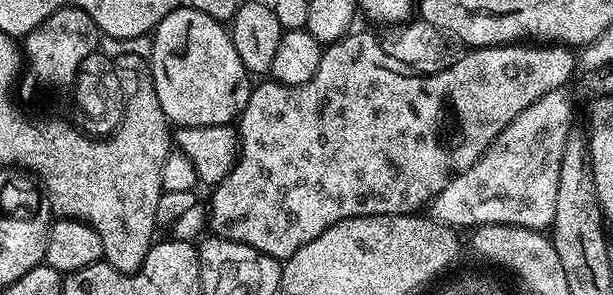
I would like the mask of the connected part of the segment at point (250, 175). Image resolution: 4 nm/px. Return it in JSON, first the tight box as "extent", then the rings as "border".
{"extent":[208,31,576,261],"border":[[[362,31],[359,35],[354,34],[355,33],[347,33],[343,39],[336,40],[335,43],[329,44],[329,46],[323,50],[322,56],[320,57],[320,65],[316,65],[316,73],[312,73],[312,81],[304,81],[304,85],[296,85],[295,87],[285,87],[284,84],[273,81],[262,81],[266,83],[260,84],[259,87],[257,84],[257,86],[251,90],[248,101],[246,102],[246,108],[243,109],[242,114],[236,123],[236,130],[240,140],[238,160],[234,163],[234,168],[223,177],[222,182],[219,183],[217,187],[213,188],[211,195],[214,196],[211,197],[210,203],[208,202],[208,227],[217,238],[231,239],[237,243],[243,243],[252,249],[256,249],[260,253],[272,256],[272,258],[276,260],[285,261],[292,257],[292,253],[296,253],[296,249],[300,249],[304,245],[308,245],[308,241],[320,237],[320,233],[324,233],[324,229],[328,229],[332,225],[336,225],[345,219],[364,217],[365,215],[413,215],[421,212],[423,210],[422,206],[424,206],[425,203],[427,206],[427,204],[434,200],[434,198],[446,188],[450,183],[450,180],[453,179],[459,171],[468,170],[470,166],[490,148],[490,144],[493,143],[495,137],[497,137],[497,135],[499,135],[499,133],[502,132],[502,130],[504,130],[504,128],[506,128],[517,115],[519,115],[524,109],[528,109],[528,105],[532,105],[537,99],[544,97],[544,93],[555,90],[556,83],[554,83],[554,67],[573,68],[576,63],[575,52],[561,45],[507,45],[505,47],[480,47],[467,50],[450,66],[444,68],[440,72],[434,73],[433,75],[407,73],[402,69],[393,71],[392,68],[385,67],[385,65],[382,64],[382,47],[372,36],[369,35],[368,32]]]}

